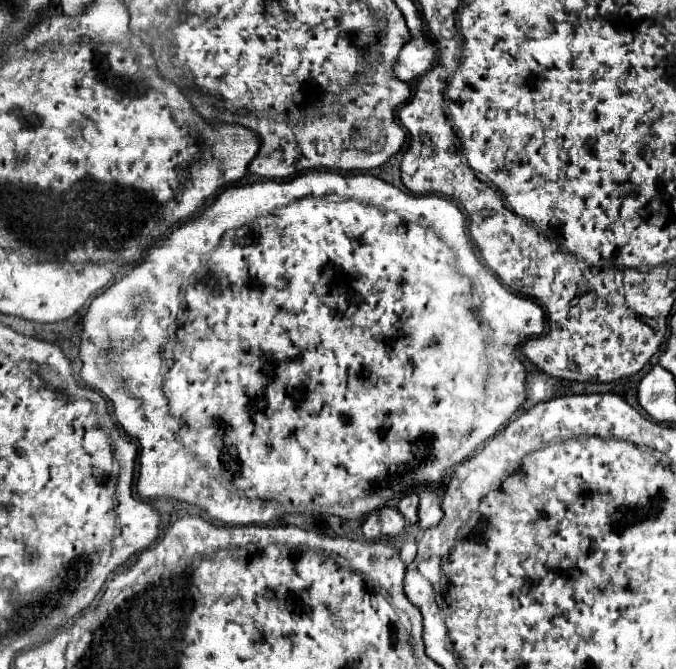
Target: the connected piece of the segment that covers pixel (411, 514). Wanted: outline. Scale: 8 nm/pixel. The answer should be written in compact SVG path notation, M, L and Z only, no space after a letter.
M406 492L398 502L398 510L412 524L418 522L418 494L416 492Z

